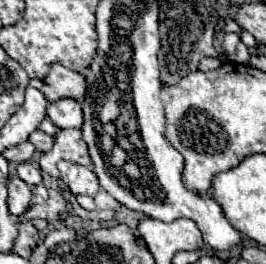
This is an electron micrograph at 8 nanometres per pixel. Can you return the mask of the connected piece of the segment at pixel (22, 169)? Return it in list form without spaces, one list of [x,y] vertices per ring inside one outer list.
[[[20,163],[18,165],[18,177],[28,183],[28,185],[40,185],[42,183],[42,175],[40,169],[36,169],[32,163]]]

